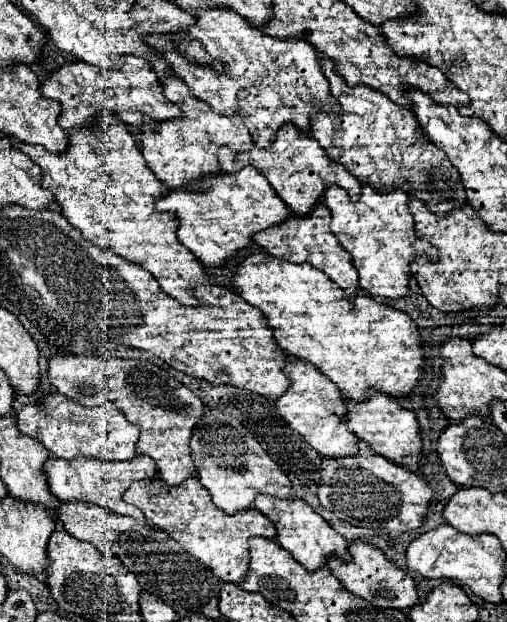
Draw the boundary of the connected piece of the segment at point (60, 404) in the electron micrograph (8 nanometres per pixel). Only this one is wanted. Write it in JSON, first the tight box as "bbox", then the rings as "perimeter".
{"bbox":[16,395,140,461],"perimeter":[[[50,395],[44,405],[24,405],[16,413],[16,427],[22,435],[40,441],[52,457],[72,461],[76,457],[102,459],[102,461],[128,461],[132,459],[134,445],[138,441],[140,429],[126,421],[126,417],[116,409],[114,403],[104,403],[100,407],[82,407],[64,395]]]}

